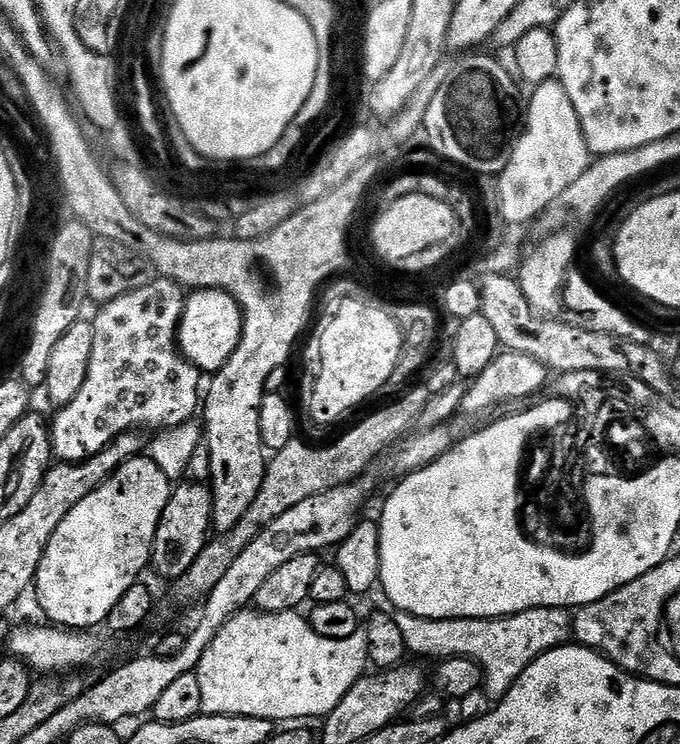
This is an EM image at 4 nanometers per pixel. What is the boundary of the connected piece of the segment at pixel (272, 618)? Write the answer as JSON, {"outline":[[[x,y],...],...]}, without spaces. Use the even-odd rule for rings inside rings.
{"outline":[[[245,610],[218,630],[214,642],[206,646],[202,662],[196,667],[198,687],[202,690],[202,709],[210,715],[244,715],[273,722],[308,722],[311,716],[323,718],[346,698],[350,686],[358,683],[369,667],[368,633],[357,630],[350,638],[322,638],[308,625],[299,611],[262,612]]]}

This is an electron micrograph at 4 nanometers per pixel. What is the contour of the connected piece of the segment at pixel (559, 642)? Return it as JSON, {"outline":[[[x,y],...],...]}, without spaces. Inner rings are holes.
{"outline":[[[531,608],[516,616],[494,620],[435,620],[411,617],[410,648],[420,656],[470,658],[484,669],[483,691],[498,702],[514,682],[544,652],[563,648],[572,635],[573,613],[566,608]]]}

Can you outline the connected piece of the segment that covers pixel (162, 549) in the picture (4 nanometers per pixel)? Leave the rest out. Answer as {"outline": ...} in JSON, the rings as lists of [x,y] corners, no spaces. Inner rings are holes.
{"outline":[[[177,483],[172,489],[170,502],[166,502],[166,510],[162,510],[162,518],[154,534],[151,571],[156,571],[167,582],[182,578],[182,574],[190,570],[194,558],[198,558],[198,554],[202,554],[202,550],[208,545],[212,531],[211,487],[208,484]]]}

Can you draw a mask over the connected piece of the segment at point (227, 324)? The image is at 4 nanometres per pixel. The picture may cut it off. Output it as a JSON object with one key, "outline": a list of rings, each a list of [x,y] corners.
{"outline":[[[202,288],[193,291],[185,299],[176,343],[180,345],[180,353],[200,369],[201,373],[214,374],[222,366],[226,366],[234,350],[238,350],[243,329],[244,315],[234,297],[222,290]]]}

